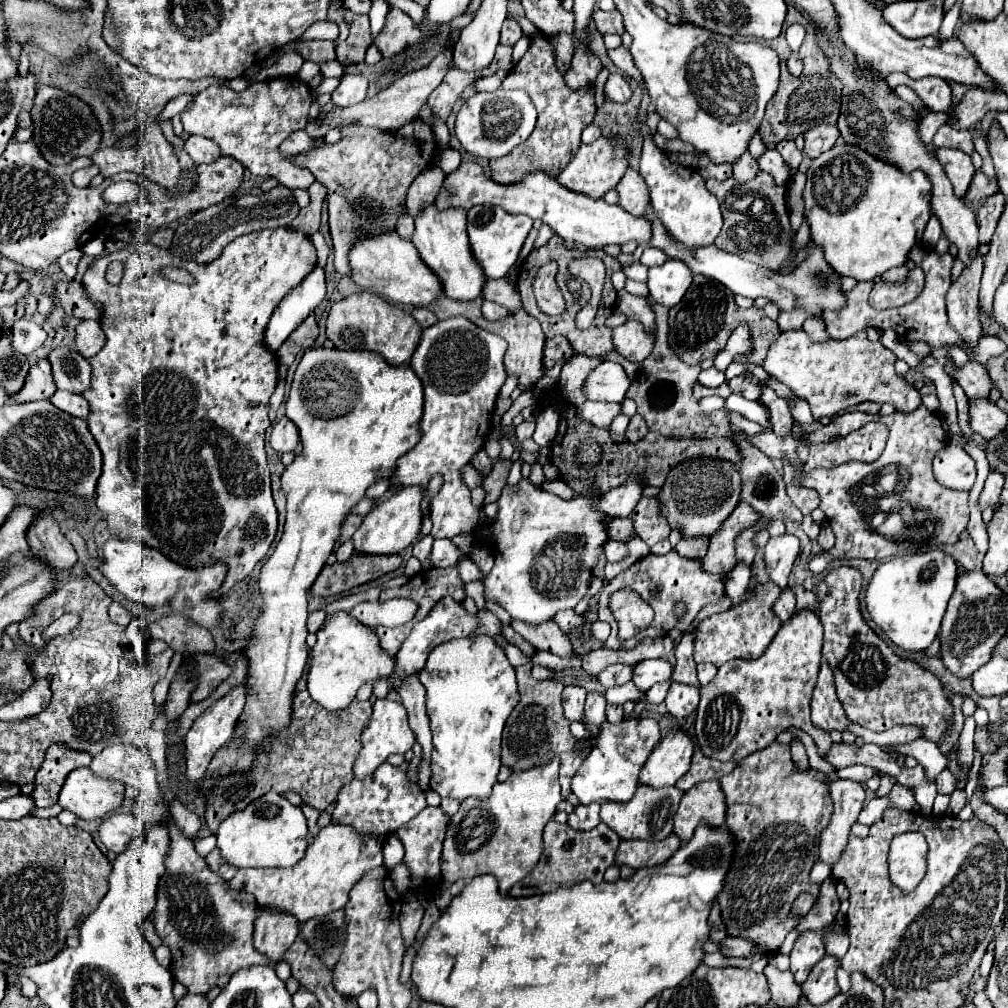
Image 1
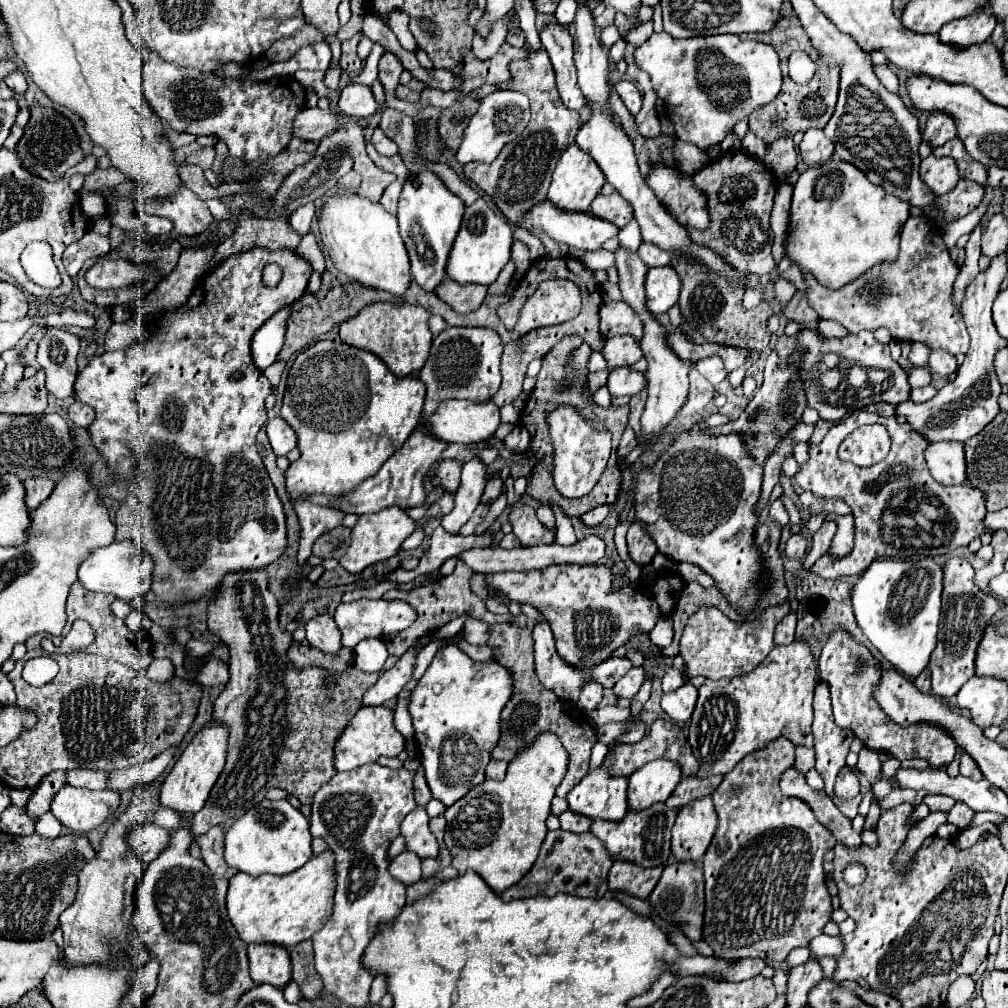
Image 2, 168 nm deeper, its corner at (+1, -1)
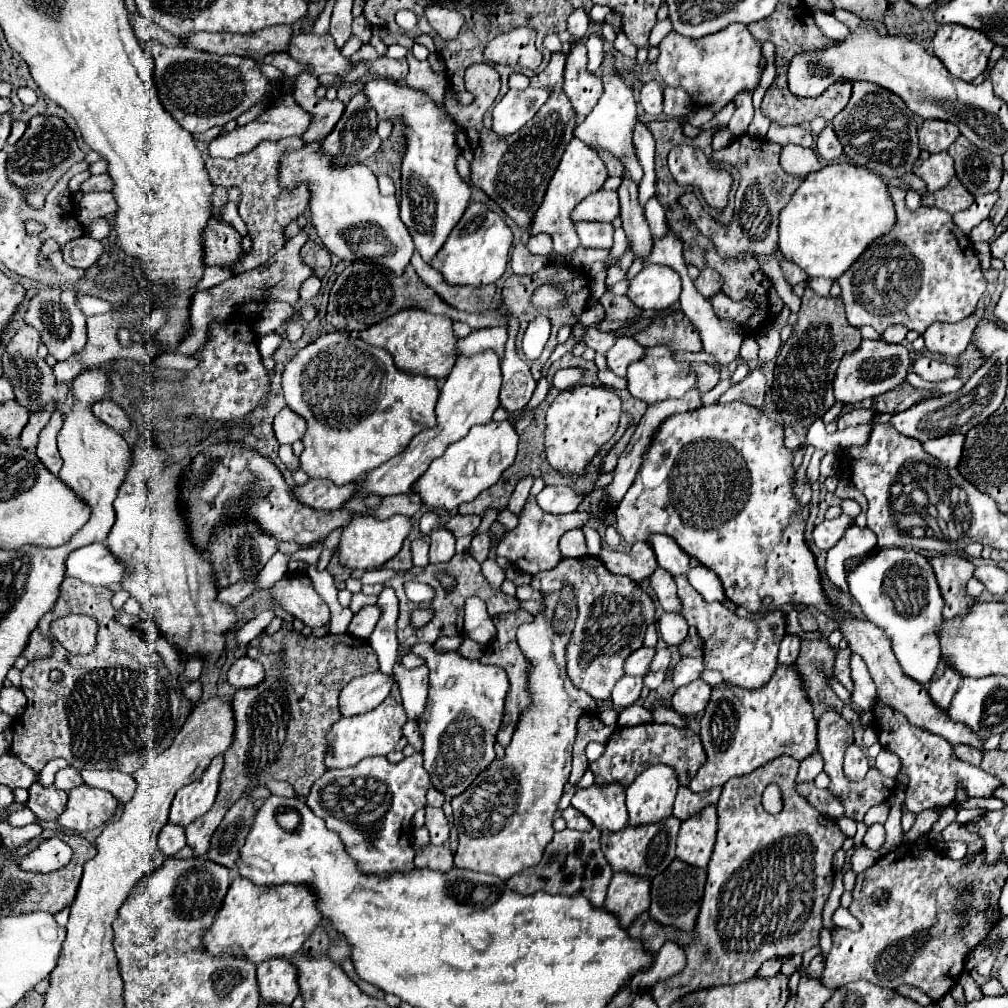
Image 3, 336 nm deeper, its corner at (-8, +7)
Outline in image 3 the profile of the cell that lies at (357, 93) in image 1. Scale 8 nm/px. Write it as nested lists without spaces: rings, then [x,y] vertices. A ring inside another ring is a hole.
[[[373,79],[363,89],[375,107],[379,119],[405,119],[405,153],[401,161],[401,221],[407,225],[415,249],[423,261],[431,261],[439,247],[443,247],[455,223],[461,219],[471,191],[469,185],[457,173],[457,157],[461,147],[457,145],[455,119],[441,111],[431,97],[409,85],[397,85],[387,79]]]

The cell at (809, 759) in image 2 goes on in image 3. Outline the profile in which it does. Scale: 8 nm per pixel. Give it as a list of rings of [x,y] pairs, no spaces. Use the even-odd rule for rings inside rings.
[[[815,751],[815,753],[813,753],[813,755],[809,755],[805,761],[801,761],[799,775],[797,775],[797,783],[813,781],[821,771],[823,771],[823,759],[821,759],[821,757],[819,757],[819,753]]]

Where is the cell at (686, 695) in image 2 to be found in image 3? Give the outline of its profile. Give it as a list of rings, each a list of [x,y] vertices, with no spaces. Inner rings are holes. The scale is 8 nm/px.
[[[697,679],[677,689],[671,699],[671,705],[683,715],[697,715],[707,707],[709,697],[711,697],[711,685],[705,683],[703,679]]]

